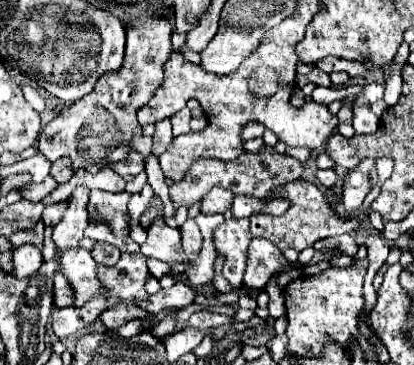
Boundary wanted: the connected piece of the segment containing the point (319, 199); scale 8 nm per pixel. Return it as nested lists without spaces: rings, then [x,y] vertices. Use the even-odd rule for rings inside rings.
[[[297,180],[287,184],[281,192],[281,198],[289,198],[291,200],[291,208],[283,214],[283,216],[269,216],[269,214],[253,214],[253,228],[255,228],[255,238],[267,238],[271,240],[279,250],[283,248],[295,248],[295,250],[303,250],[307,246],[313,246],[317,240],[323,240],[327,236],[339,236],[345,232],[355,232],[363,226],[365,216],[363,214],[353,214],[351,220],[349,218],[341,218],[333,206],[327,202],[325,194],[311,182],[305,180]]]

